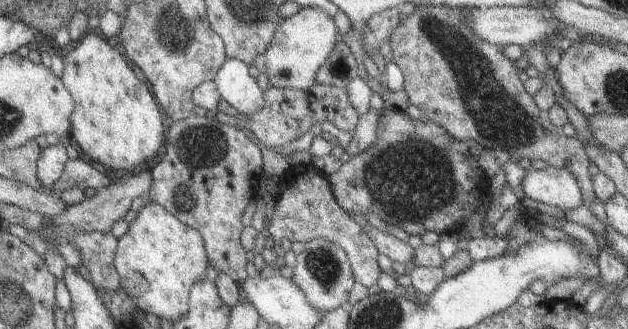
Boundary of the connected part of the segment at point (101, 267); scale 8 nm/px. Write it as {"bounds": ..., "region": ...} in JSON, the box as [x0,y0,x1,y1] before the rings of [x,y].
{"bounds":[67,232,122,291],"region":[[[112,232],[78,234],[67,240],[81,250],[82,263],[90,270],[92,282],[99,291],[117,291],[122,287],[122,277],[116,266],[119,240]]]}

